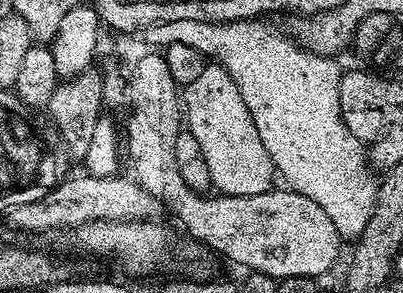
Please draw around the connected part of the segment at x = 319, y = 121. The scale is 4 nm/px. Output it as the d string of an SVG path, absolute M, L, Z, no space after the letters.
M261 18L238 19L235 23L168 21L147 27L144 38L154 49L165 49L169 43L192 45L194 49L200 49L202 55L225 67L232 81L236 81L236 89L240 89L248 111L252 113L260 141L264 141L264 149L268 149L268 157L272 157L281 182L283 179L286 182L283 184L289 190L308 197L308 201L316 201L316 205L320 205L320 209L332 217L332 225L336 225L343 240L357 240L372 217L372 209L378 200L379 184L375 182L375 172L368 166L368 151L363 140L355 137L342 120L340 81L343 64L338 64L337 58L312 53L307 47L301 47L287 32L286 36L266 23L269 22Z

